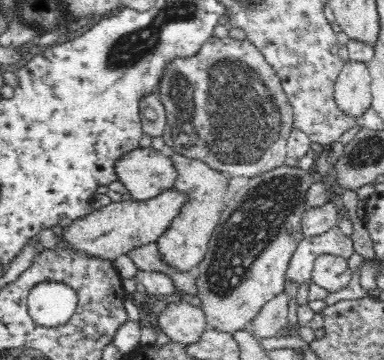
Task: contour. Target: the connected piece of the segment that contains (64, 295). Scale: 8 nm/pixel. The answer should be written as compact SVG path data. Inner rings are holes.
M46 281L32 287L26 305L36 325L44 326L44 329L57 329L71 320L78 300L78 293L72 285Z

